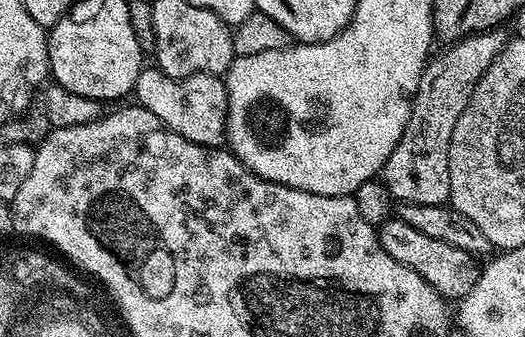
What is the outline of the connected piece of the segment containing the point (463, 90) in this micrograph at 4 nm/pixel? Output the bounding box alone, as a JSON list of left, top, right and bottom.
[381,27,509,205]

